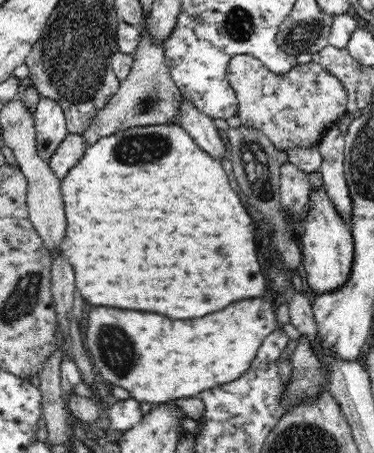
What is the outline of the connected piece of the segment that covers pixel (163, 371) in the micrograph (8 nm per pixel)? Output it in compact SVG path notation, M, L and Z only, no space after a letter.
M249 298L243 299L243 301L237 301L237 303L231 303L231 305L225 307L223 311L205 315L205 317L201 317L201 319L189 319L189 321L175 321L175 319L171 321L171 319L167 319L165 315L147 315L147 313L137 313L137 311L117 311L117 309L109 309L109 307L95 307L95 309L89 313L89 320L87 321L87 327L83 335L86 337L84 344L91 357L95 373L99 373L105 381L127 389L130 393L130 397L136 399L138 402L165 404L166 402L174 401L180 397L199 395L202 391L213 389L213 387L219 385L227 385L227 383L231 383L231 381L243 377L245 371L249 371L251 363L253 363L253 360L257 357L263 338L266 338L272 331L279 328L287 333L287 336L291 338L293 344L297 341L301 341L302 335L292 323L279 324L273 303L265 301L263 298Z

